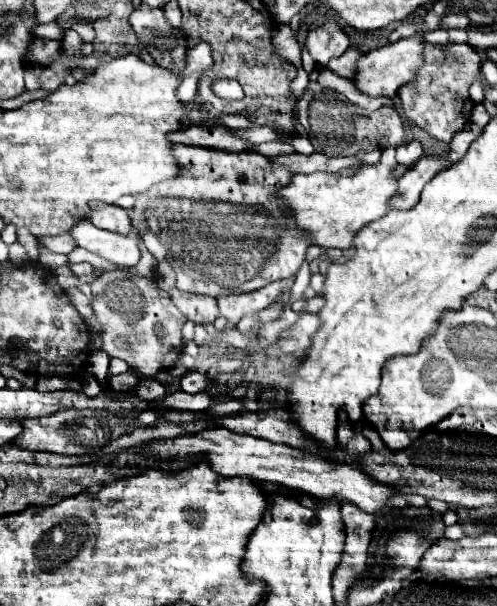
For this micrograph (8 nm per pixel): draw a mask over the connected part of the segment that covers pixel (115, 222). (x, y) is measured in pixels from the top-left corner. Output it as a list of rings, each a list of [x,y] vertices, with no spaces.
[[[99,205],[91,209],[89,221],[99,227],[99,229],[107,229],[107,231],[115,231],[121,235],[129,235],[133,231],[131,219],[127,215],[125,209],[117,207],[117,205]]]

